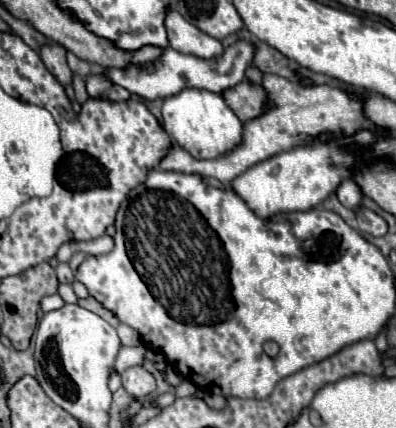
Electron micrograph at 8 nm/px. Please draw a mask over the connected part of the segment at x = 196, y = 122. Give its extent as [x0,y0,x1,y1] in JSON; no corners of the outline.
[161,88,243,160]

